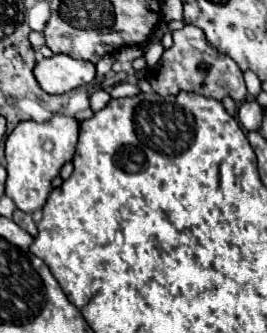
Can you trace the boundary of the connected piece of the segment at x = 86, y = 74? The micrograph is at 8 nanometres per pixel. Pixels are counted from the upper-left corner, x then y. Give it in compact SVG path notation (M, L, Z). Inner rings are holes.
M54 54L42 58L34 66L34 78L40 88L48 94L66 94L78 86L92 82L96 76L94 64L86 60L76 60L66 54Z

